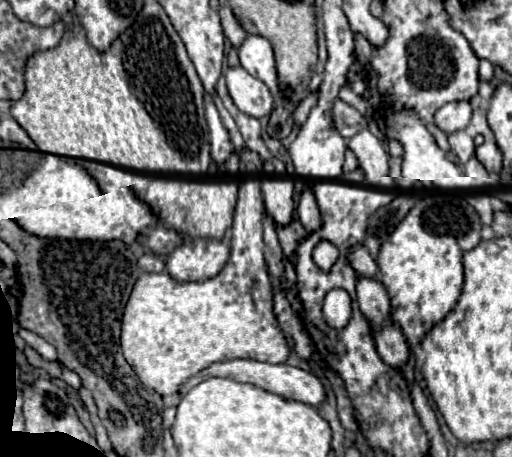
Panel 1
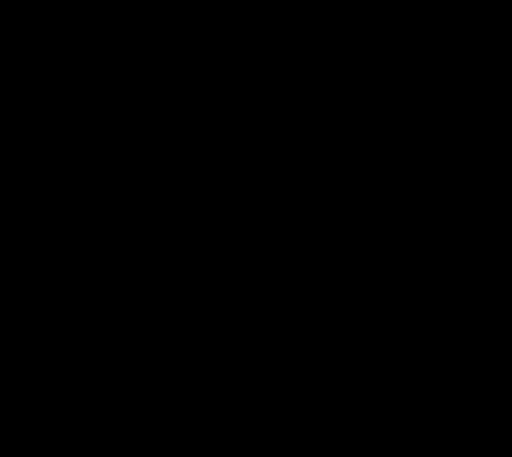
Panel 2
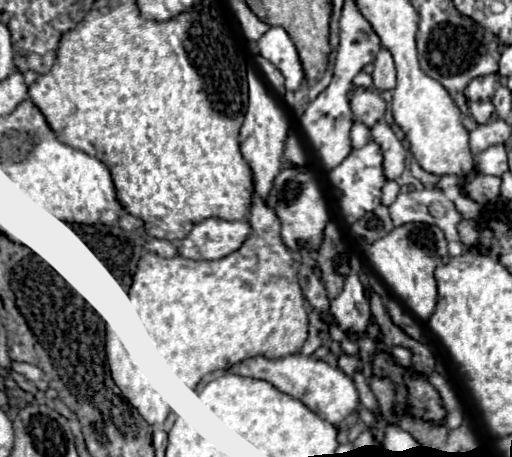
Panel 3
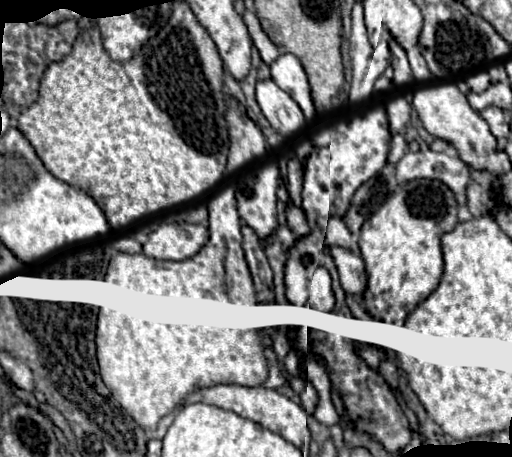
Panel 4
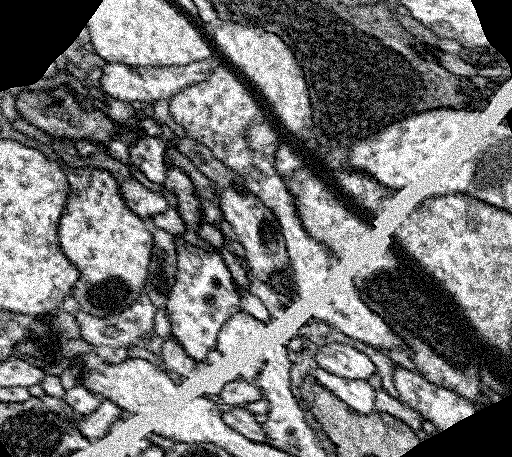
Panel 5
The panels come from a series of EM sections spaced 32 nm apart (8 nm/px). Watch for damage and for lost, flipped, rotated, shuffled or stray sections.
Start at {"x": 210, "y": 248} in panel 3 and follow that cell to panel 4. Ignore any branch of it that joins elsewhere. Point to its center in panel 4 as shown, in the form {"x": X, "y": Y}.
{"x": 173, "y": 241}

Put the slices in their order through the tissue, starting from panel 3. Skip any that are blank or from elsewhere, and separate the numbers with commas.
3, 5, 4, 1

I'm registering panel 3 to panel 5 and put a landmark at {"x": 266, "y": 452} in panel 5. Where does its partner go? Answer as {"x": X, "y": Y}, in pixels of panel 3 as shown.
{"x": 387, "y": 35}

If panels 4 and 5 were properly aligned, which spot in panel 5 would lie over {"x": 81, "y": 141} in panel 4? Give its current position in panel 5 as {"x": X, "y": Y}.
{"x": 451, "y": 246}

